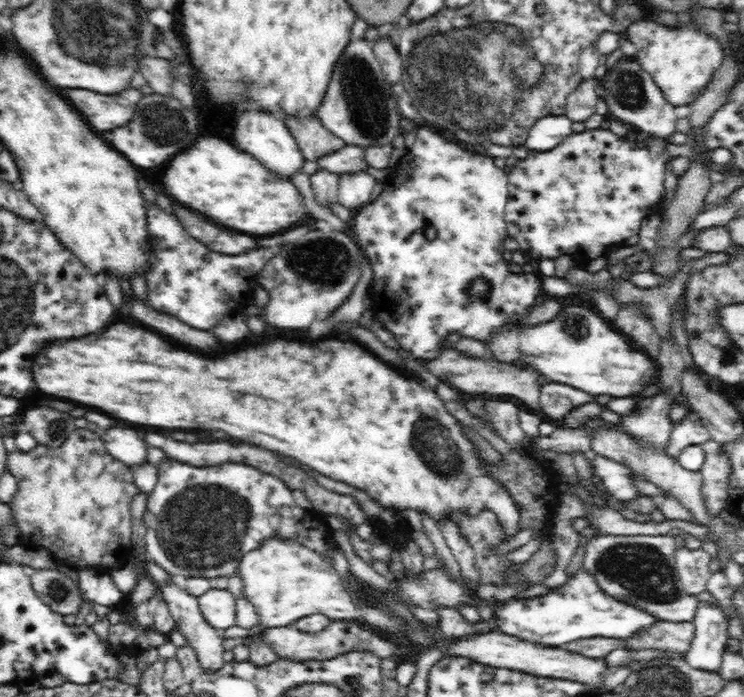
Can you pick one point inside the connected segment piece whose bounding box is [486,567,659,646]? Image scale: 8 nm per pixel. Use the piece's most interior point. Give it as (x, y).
(579, 609)

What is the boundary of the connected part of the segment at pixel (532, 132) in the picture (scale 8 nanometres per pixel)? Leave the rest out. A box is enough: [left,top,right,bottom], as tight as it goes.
[524,114,573,152]

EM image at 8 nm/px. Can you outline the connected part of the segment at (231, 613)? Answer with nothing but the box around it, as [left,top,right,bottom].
[197,589,236,630]

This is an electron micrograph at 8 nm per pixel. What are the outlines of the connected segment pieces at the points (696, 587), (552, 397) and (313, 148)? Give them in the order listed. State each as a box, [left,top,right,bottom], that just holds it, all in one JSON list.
[[674,546,712,595],[539,381,593,424],[286,116,345,161]]

